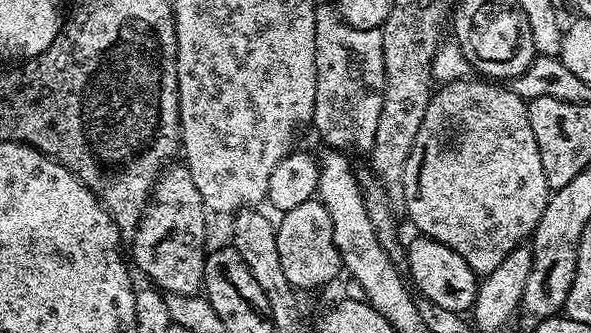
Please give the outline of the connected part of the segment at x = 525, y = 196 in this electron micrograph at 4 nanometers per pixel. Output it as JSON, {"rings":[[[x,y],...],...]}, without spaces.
{"rings":[[[466,79],[463,81],[450,81],[442,84],[441,89],[429,98],[429,106],[423,115],[423,123],[419,123],[419,135],[415,135],[415,143],[411,147],[411,155],[405,164],[403,175],[403,191],[405,192],[404,212],[409,212],[413,225],[418,234],[435,239],[447,247],[451,247],[471,267],[473,272],[484,275],[495,271],[511,251],[522,248],[532,238],[539,219],[543,219],[543,211],[549,202],[550,187],[547,183],[547,175],[543,175],[543,159],[539,159],[539,143],[535,143],[535,131],[531,131],[531,119],[529,118],[529,106],[520,97],[513,93],[512,88],[501,83],[494,83],[489,79]]]}

